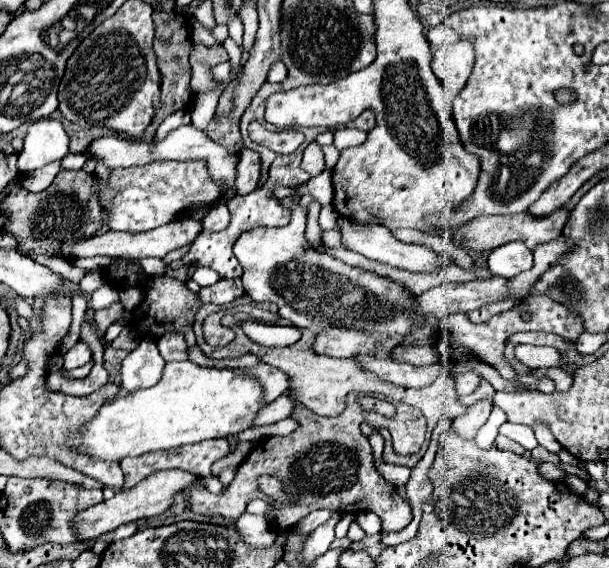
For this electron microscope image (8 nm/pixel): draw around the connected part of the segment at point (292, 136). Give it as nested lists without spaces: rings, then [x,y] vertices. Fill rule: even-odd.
[[[282,131],[282,153],[292,153],[304,143],[304,135],[300,131]]]

